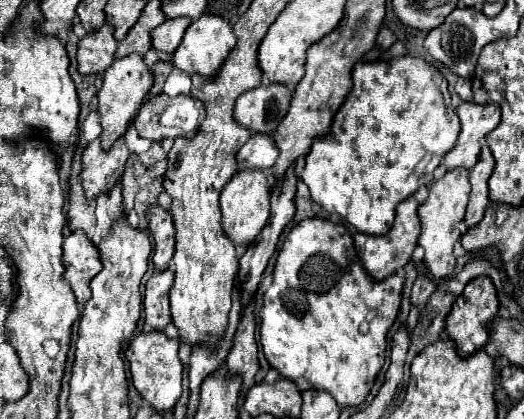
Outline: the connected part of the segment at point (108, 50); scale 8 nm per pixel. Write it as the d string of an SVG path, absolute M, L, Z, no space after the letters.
M105 23L99 31L79 41L77 71L81 75L105 73L107 67L113 63L115 49L117 49L117 41L113 37L113 27Z

